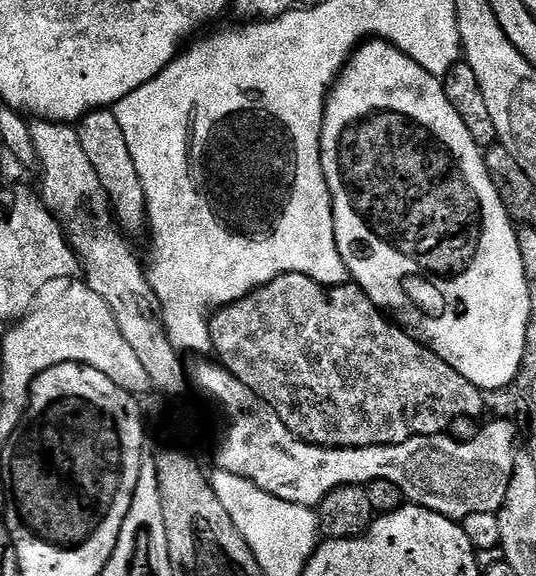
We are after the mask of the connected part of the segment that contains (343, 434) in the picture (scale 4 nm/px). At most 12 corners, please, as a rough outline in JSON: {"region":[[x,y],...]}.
{"region":[[353,282],[210,318],[221,367],[321,448],[440,436],[487,397]]}

